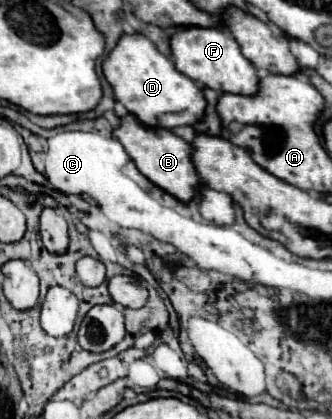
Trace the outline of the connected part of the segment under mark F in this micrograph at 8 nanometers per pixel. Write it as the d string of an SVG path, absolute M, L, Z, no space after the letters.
M184 28L178 34L172 36L172 60L176 68L192 78L194 82L200 82L206 88L212 88L216 92L228 92L228 94L244 94L252 96L256 90L260 90L260 76L252 62L244 58L236 38L228 30L218 28Z

